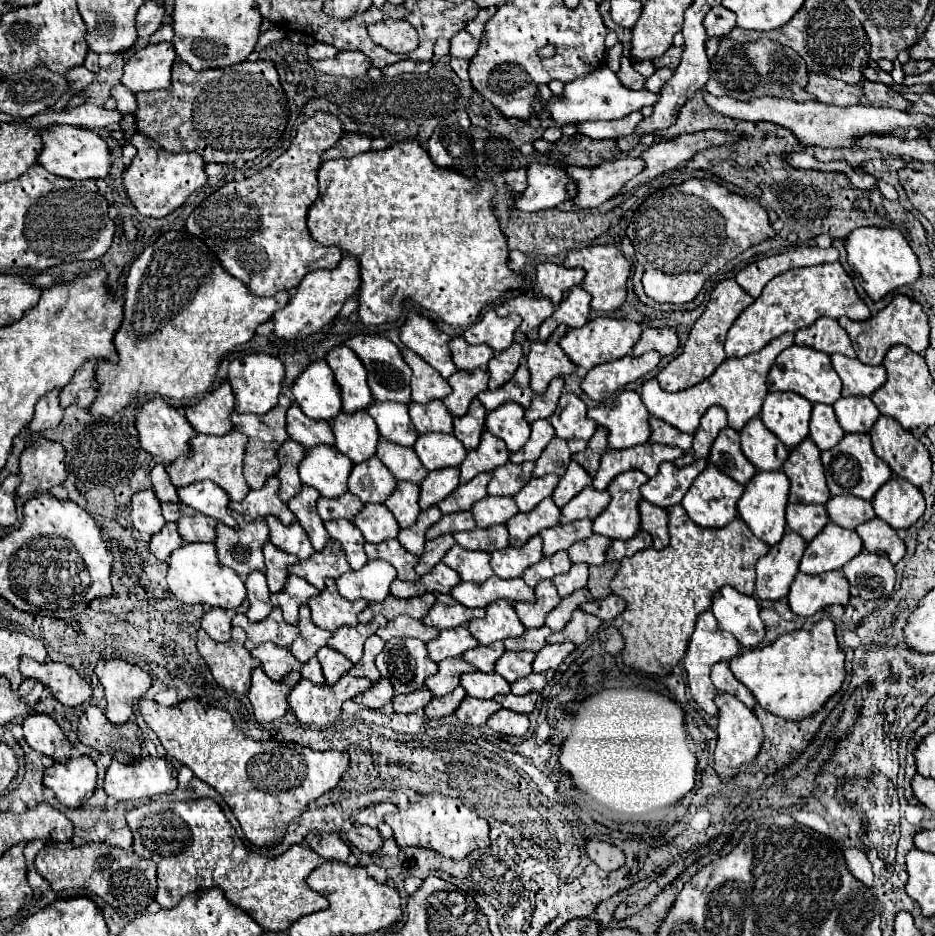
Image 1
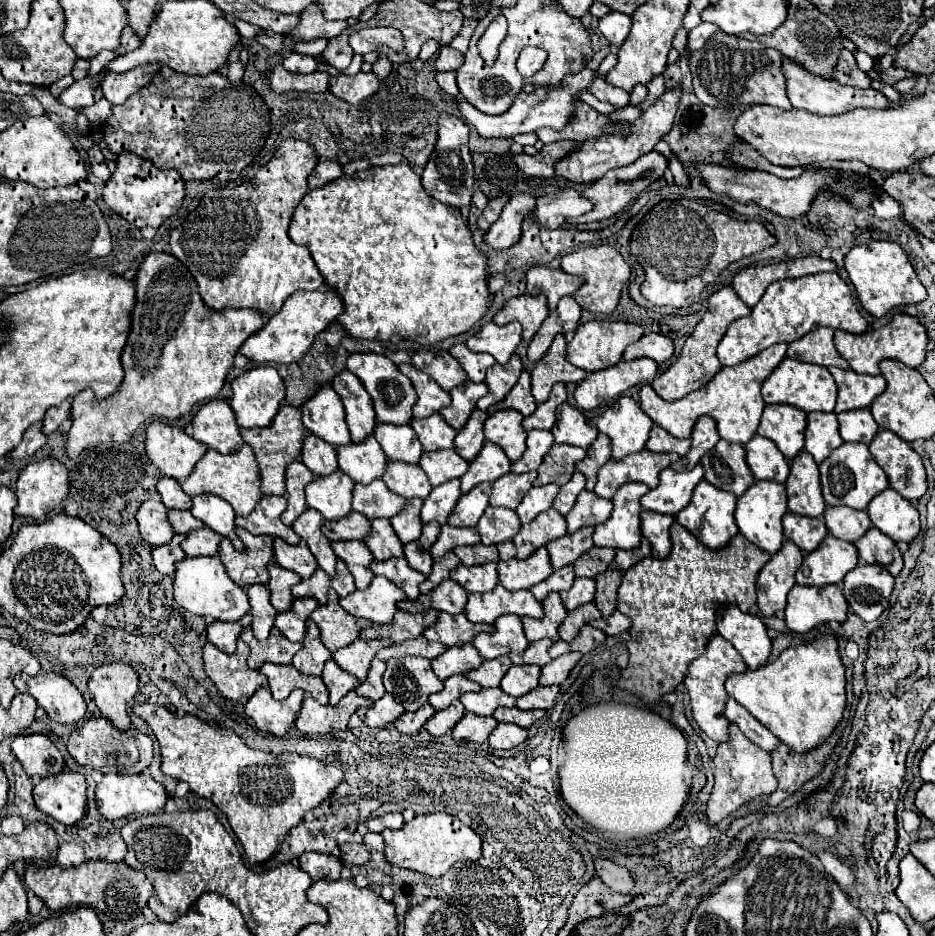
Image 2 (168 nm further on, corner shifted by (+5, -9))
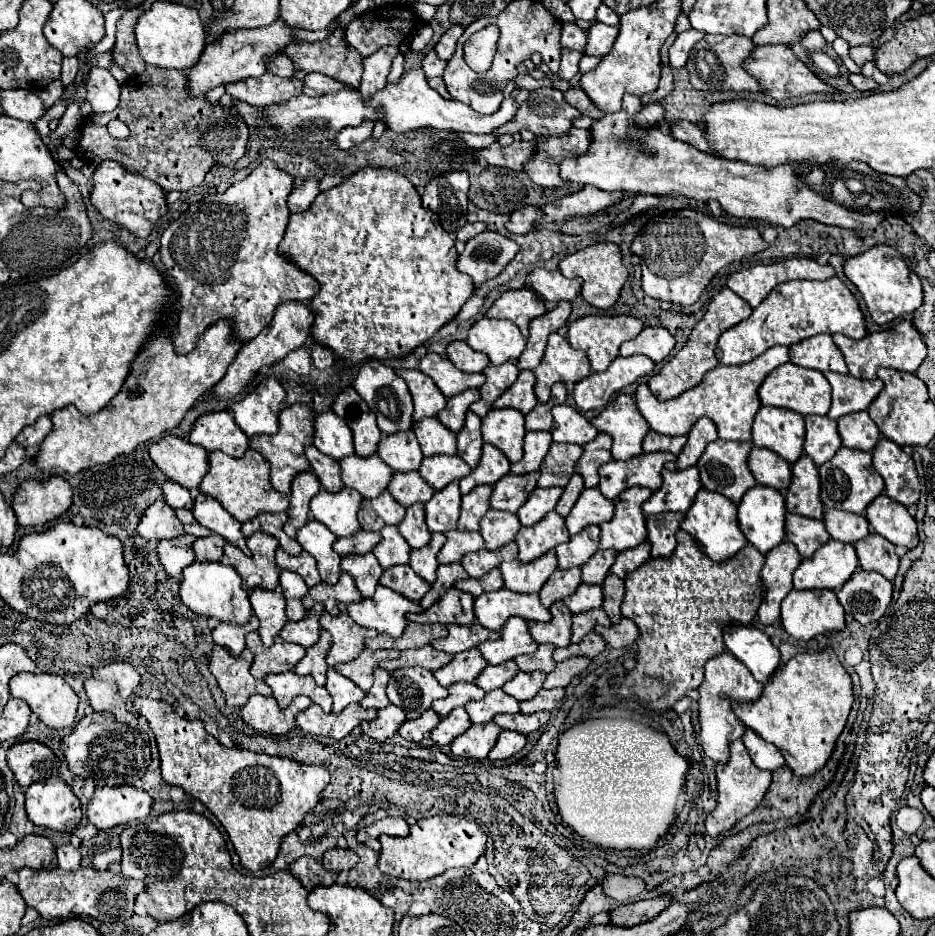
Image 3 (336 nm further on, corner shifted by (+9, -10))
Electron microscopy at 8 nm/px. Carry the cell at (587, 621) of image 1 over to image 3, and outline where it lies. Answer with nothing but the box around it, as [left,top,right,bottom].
[553,630,605,662]

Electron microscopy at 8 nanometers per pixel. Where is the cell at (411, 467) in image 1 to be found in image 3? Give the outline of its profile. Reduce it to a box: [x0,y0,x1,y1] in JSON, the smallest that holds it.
[387,472,435,506]

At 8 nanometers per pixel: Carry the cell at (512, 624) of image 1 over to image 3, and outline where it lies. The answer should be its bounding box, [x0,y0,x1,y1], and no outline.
[479,618,539,664]

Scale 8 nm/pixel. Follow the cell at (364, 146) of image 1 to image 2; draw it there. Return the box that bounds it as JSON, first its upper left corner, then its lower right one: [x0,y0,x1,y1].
[309,159,343,189]

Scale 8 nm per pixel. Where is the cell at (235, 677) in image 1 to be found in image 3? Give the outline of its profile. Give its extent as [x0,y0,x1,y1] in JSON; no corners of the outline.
[209,646,271,708]

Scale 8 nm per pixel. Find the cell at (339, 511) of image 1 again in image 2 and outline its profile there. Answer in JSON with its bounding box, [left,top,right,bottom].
[321,511,369,541]

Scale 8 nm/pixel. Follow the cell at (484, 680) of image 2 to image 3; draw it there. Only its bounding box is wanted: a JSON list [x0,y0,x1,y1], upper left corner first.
[475,660,519,692]

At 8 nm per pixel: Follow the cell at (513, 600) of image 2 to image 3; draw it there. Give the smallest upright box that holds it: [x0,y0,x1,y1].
[475,588,551,630]

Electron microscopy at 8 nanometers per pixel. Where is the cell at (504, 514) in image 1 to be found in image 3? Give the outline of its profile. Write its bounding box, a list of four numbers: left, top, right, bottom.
[481,510,521,550]

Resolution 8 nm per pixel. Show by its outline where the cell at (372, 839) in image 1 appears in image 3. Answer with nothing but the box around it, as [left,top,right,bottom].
[321,848,359,872]

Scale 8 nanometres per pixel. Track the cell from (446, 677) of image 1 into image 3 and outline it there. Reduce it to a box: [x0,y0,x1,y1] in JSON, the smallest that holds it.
[433,682,485,716]

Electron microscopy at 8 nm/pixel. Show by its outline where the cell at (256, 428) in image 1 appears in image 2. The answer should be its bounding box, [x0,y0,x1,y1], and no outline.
[241,405,309,495]

